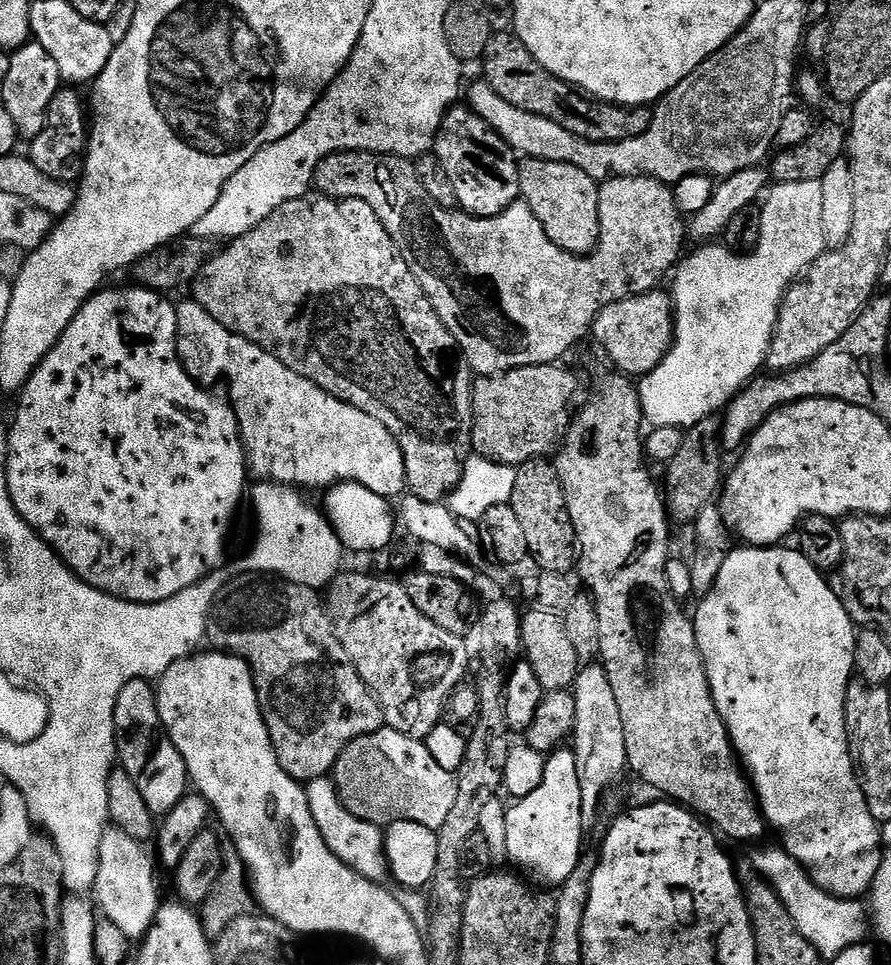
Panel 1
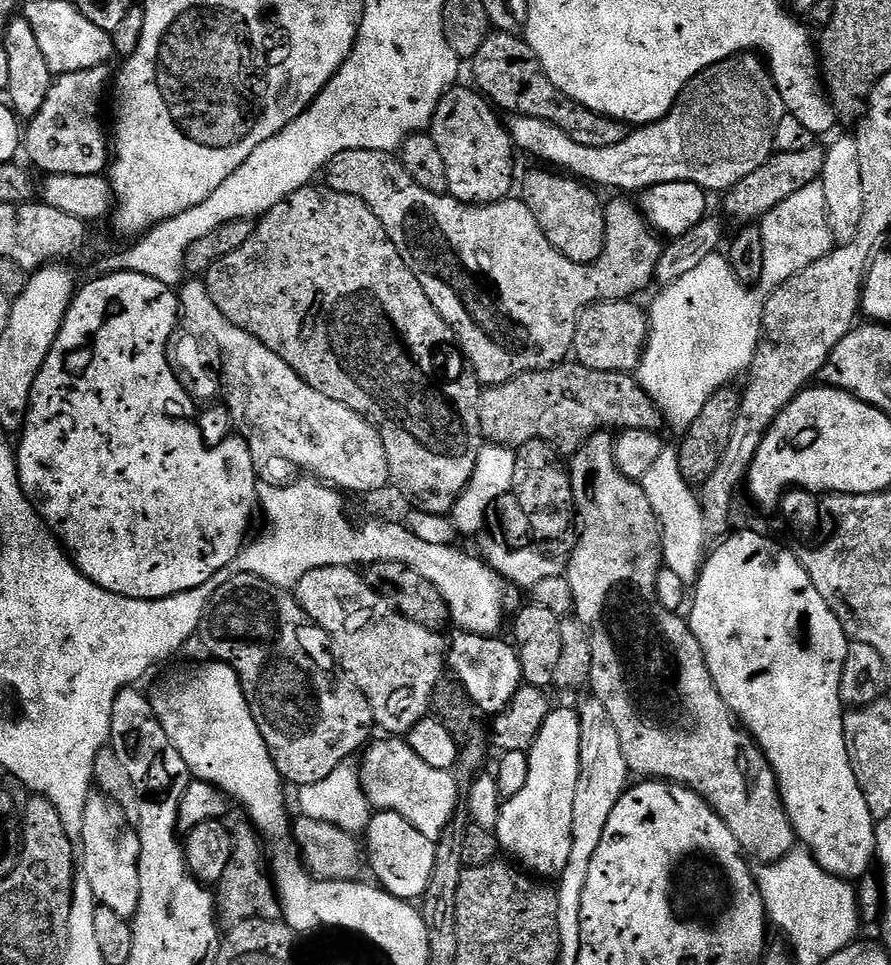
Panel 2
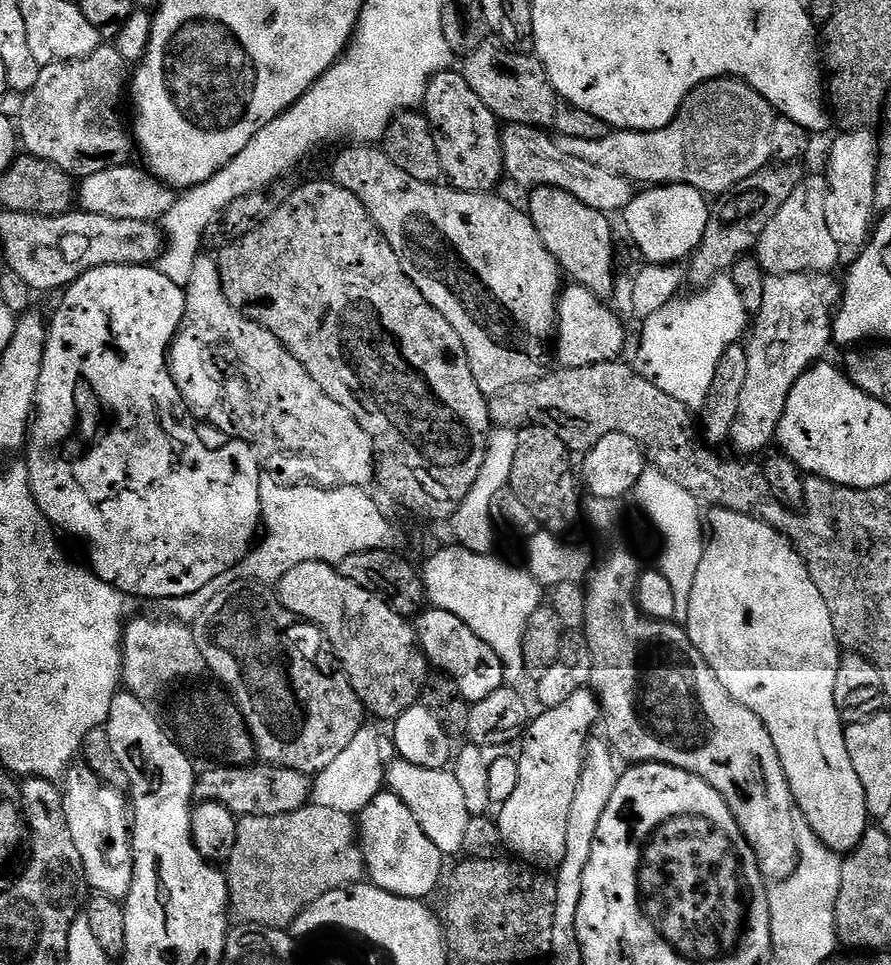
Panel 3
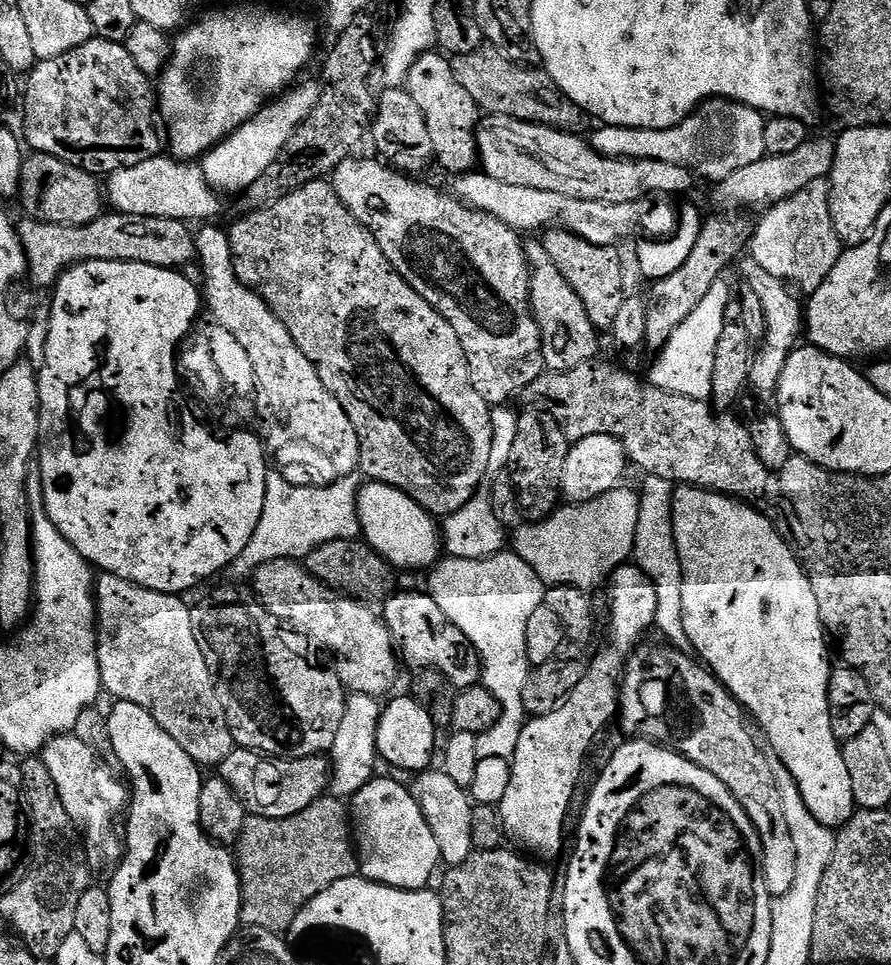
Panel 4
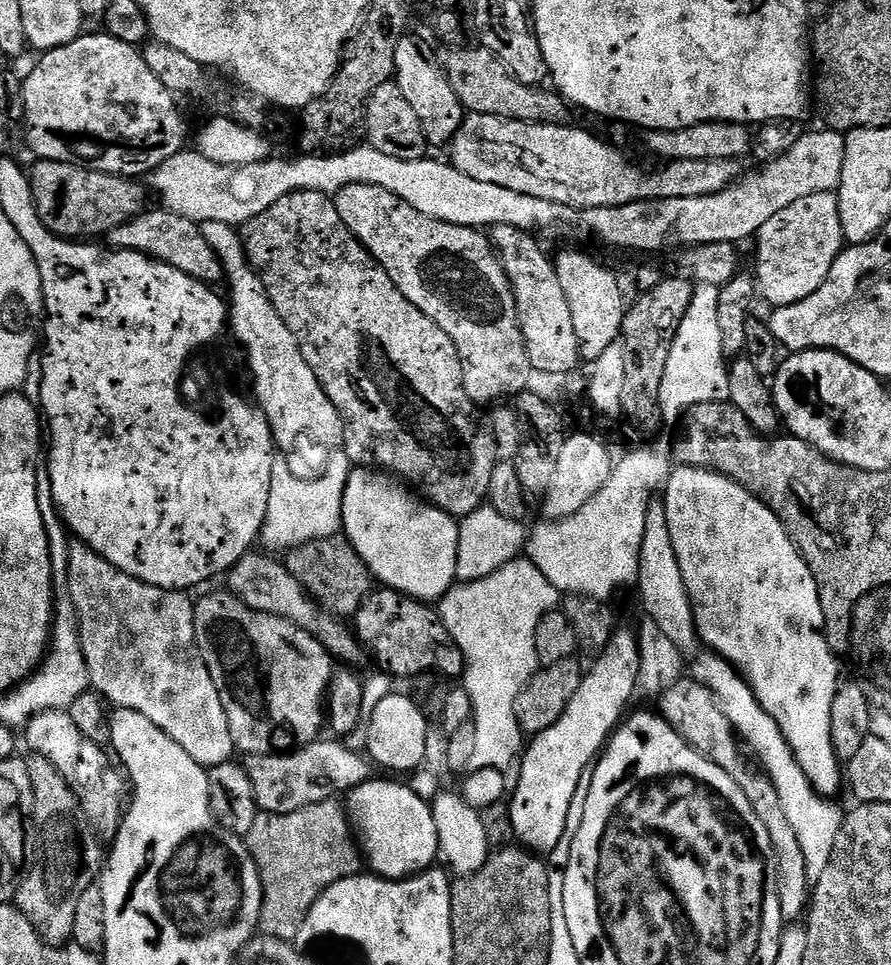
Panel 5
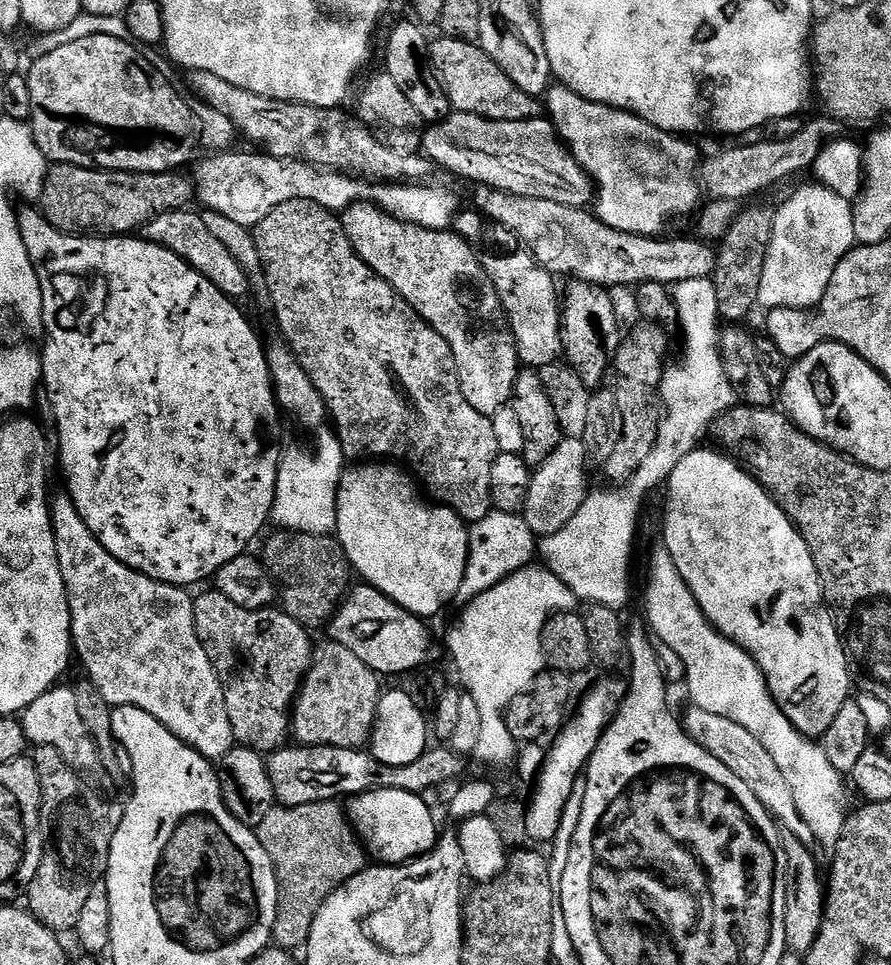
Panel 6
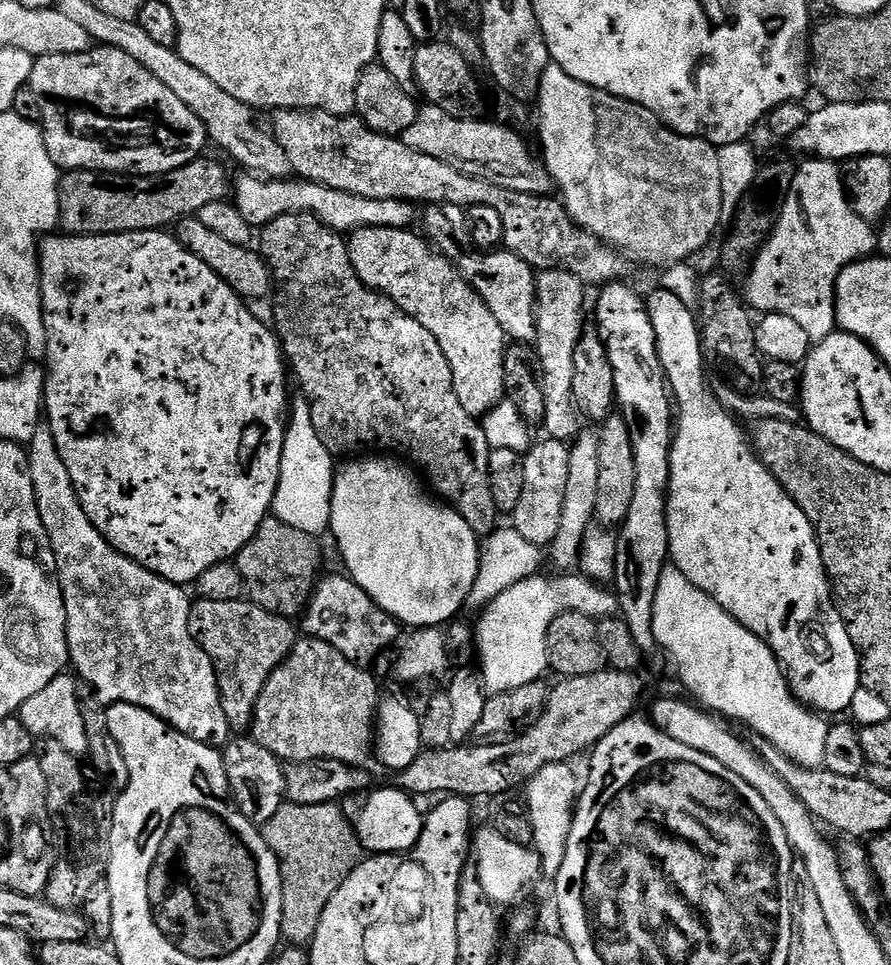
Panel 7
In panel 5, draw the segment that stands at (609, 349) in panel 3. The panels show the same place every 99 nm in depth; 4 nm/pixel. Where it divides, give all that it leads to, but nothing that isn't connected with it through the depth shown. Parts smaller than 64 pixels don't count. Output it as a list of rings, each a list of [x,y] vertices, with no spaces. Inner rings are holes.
[[[495,224],[490,229],[492,246],[500,257],[500,265],[508,275],[508,281],[512,283],[518,322],[532,369],[547,373],[577,371],[581,358],[578,334],[574,334],[574,318],[570,318],[570,306],[566,306],[562,286],[558,286],[553,257],[544,253],[536,238],[533,233],[518,230],[518,226]]]

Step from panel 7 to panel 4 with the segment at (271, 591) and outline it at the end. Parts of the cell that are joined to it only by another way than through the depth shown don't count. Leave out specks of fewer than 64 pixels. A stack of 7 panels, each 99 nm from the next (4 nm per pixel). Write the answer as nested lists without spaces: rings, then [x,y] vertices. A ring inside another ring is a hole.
[[[359,539],[335,540],[315,548],[306,557],[306,567],[310,575],[318,582],[328,585],[334,592],[351,596],[361,602],[383,602],[397,591],[397,573],[391,564],[377,554],[366,542]]]

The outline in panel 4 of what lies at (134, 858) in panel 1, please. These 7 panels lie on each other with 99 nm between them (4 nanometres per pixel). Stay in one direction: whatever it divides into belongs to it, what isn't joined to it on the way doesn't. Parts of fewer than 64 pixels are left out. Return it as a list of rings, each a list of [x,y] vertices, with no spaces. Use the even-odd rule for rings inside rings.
[[[74,734],[57,736],[48,743],[42,753],[46,770],[50,770],[50,778],[54,778],[54,786],[58,786],[58,798],[62,798],[62,806],[66,806],[66,814],[82,830],[84,850],[88,854],[88,863],[93,869],[108,868],[112,870],[124,858],[125,845],[122,836],[116,833],[116,820],[112,817],[112,808],[96,781],[96,771],[102,767],[96,751],[86,742],[82,742]]]

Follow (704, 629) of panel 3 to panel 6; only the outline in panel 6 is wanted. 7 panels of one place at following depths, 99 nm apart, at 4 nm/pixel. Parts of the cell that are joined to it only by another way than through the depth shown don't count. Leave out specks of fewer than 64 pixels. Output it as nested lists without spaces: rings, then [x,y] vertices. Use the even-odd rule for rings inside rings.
[[[697,446],[692,453],[686,455],[675,466],[673,473],[668,476],[666,489],[668,488],[668,501],[664,504],[664,540],[663,547],[670,550],[670,558],[674,558],[674,566],[678,574],[690,586],[690,594],[698,602],[698,606],[706,618],[726,638],[733,640],[738,646],[742,646],[754,658],[754,662],[762,670],[762,674],[768,683],[768,689],[776,705],[803,736],[809,738],[822,738],[826,730],[830,730],[830,722],[834,722],[835,715],[850,698],[848,691],[853,691],[854,681],[852,673],[848,671],[848,659],[844,653],[844,647],[840,644],[840,635],[836,624],[832,620],[832,614],[824,598],[824,588],[820,584],[820,575],[814,566],[814,558],[810,554],[810,546],[802,538],[802,534],[793,524],[792,520],[780,507],[778,502],[771,496],[762,485],[752,477],[751,472],[731,456],[723,451],[711,452],[705,446]]]

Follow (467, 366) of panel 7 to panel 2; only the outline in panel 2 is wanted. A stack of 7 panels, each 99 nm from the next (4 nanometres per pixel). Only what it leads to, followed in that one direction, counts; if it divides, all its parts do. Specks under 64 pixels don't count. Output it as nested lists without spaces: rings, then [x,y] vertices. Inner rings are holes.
[[[346,150],[338,154],[328,163],[327,176],[327,187],[366,202],[378,222],[382,222],[402,262],[410,266],[434,310],[438,310],[450,330],[454,330],[460,349],[484,386],[505,384],[524,372],[541,372],[565,363],[576,343],[576,323],[584,309],[601,302],[636,298],[656,279],[661,237],[628,198],[607,201],[604,249],[599,258],[592,264],[575,264],[550,246],[546,234],[542,234],[542,226],[538,226],[538,218],[530,214],[523,199],[509,198],[486,205],[464,204],[447,194],[430,194],[406,174],[393,153],[378,150]]]

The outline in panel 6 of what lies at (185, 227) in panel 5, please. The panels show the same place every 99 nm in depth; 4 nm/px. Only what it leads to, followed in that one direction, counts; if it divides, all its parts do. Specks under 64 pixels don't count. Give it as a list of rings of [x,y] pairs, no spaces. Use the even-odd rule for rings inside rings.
[[[174,210],[166,214],[158,214],[142,229],[143,239],[161,244],[166,250],[178,254],[178,258],[182,258],[190,267],[198,270],[200,276],[214,282],[214,286],[218,286],[218,290],[222,290],[222,294],[228,299],[243,301],[243,296],[249,295],[250,292],[246,270],[238,266],[238,258],[234,258],[234,254],[230,254],[230,250],[222,246],[219,238],[214,238],[212,231],[206,227],[203,215],[199,211],[197,213],[192,211]]]

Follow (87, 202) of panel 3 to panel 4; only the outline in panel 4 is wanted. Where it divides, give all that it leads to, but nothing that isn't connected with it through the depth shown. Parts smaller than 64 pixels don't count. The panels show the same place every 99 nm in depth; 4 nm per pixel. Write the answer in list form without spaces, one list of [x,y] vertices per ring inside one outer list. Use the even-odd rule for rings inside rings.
[[[161,154],[150,158],[146,162],[138,162],[138,166],[130,166],[126,170],[118,170],[107,177],[106,180],[106,200],[110,205],[111,211],[121,212],[122,214],[134,214],[135,216],[141,216],[142,218],[170,218],[171,220],[182,220],[185,222],[193,222],[192,220],[204,220],[200,222],[208,222],[211,216],[216,216],[220,212],[220,200],[222,200],[221,193],[217,192],[215,188],[206,182],[204,177],[203,167],[196,162],[185,162],[183,160],[177,160],[168,154]]]

